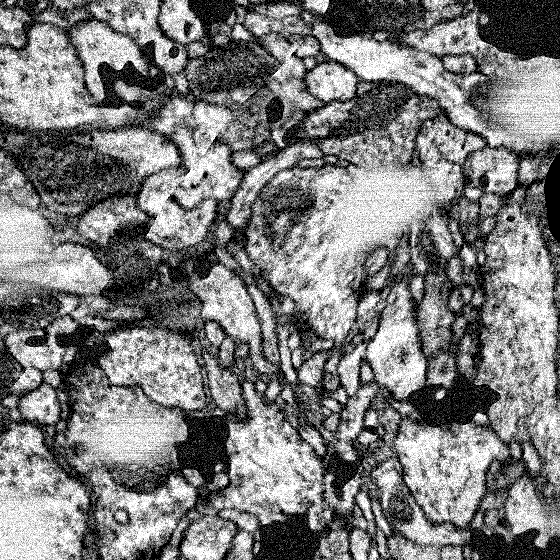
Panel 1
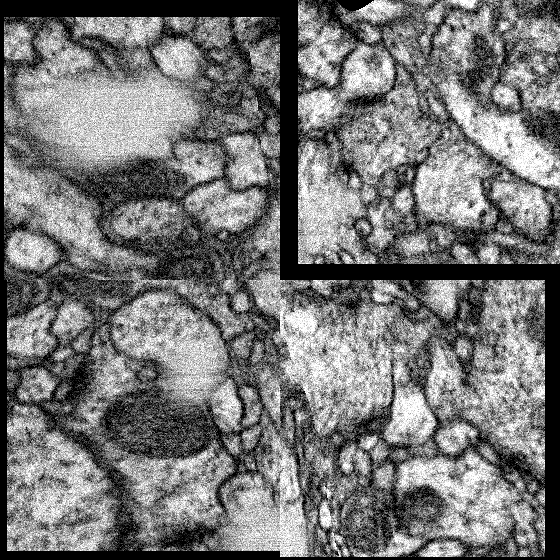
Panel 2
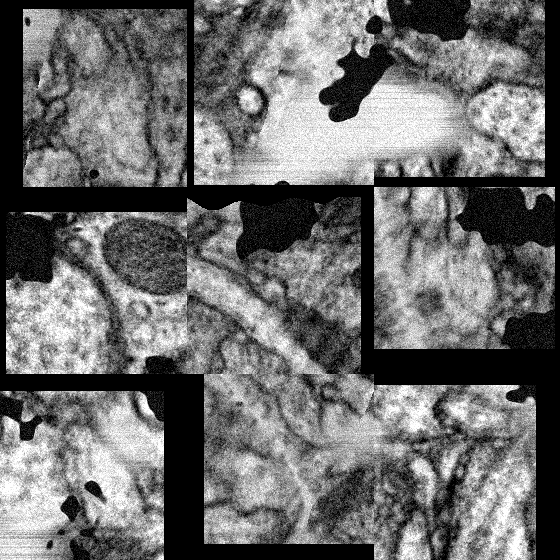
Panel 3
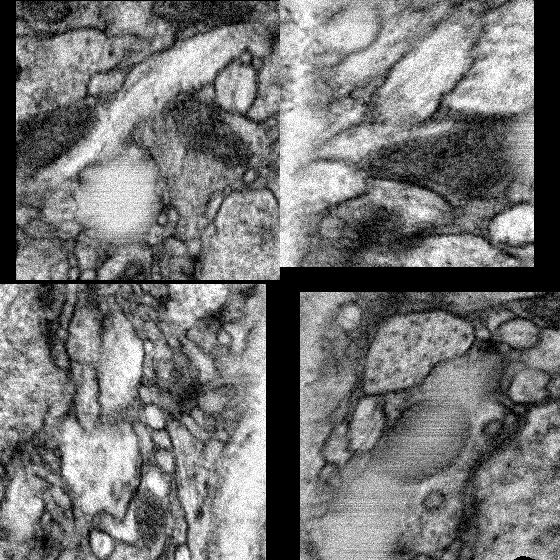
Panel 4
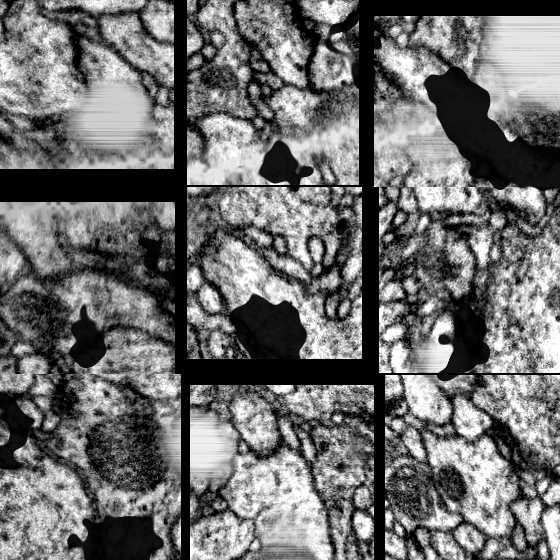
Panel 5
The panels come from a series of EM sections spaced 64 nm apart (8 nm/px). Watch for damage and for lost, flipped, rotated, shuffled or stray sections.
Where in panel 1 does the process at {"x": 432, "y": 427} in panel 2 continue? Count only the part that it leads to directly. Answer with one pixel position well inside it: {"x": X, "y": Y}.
{"x": 392, "y": 350}

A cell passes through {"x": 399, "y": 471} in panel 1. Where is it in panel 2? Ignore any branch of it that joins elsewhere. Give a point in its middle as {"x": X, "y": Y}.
{"x": 364, "y": 522}

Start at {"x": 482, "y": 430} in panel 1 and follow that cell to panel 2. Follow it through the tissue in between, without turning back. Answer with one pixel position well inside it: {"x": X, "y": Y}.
{"x": 458, "y": 498}

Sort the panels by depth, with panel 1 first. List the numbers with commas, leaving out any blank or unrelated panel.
1, 4, 3, 5, 2

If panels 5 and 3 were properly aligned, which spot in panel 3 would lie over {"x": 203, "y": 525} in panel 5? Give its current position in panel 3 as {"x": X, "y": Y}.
{"x": 36, "y": 155}

